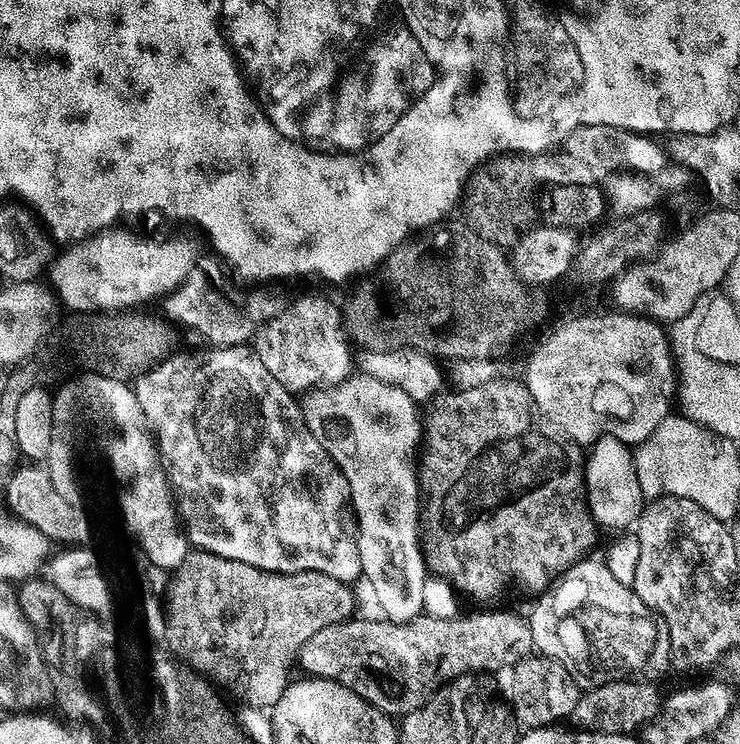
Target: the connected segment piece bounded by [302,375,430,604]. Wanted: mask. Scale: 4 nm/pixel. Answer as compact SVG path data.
M365 375L364 380L356 379L305 397L302 402L304 421L314 438L318 438L332 461L340 467L340 473L350 486L356 545L363 579L368 579L367 587L380 588L380 596L384 596L384 600L396 600L396 604L408 604L408 600L412 600L412 604L416 604L420 588L428 592L430 583L430 569L422 547L422 493L418 471L418 453L426 436L422 416L420 420L421 405L412 400L410 394L398 390L398 386L375 380L369 375Z

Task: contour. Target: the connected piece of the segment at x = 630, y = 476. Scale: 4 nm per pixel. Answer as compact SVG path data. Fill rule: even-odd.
M601 436L591 445L590 451L592 453L587 453L584 466L584 482L586 485L586 508L591 519L601 529L603 529L602 527L624 528L627 524L630 524L630 526L635 525L642 509L645 507L646 493L640 487L638 464L632 461L632 456L628 453L631 452L629 445L621 443L620 440L615 440L613 436Z

